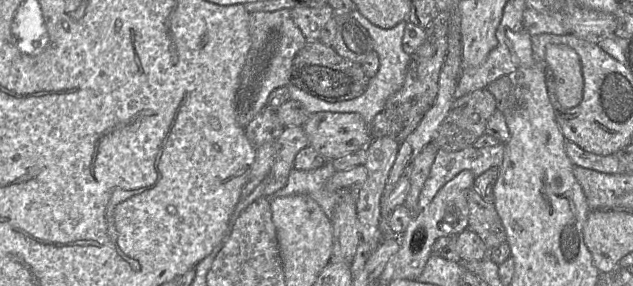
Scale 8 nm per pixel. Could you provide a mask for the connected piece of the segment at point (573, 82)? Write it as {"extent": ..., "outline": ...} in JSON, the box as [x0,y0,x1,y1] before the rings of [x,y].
{"extent":[545,44,584,109],"outline":[[[549,44],[546,47],[545,62],[555,77],[555,93],[559,104],[566,109],[577,106],[582,100],[584,87],[582,66],[577,52],[567,45]]]}

